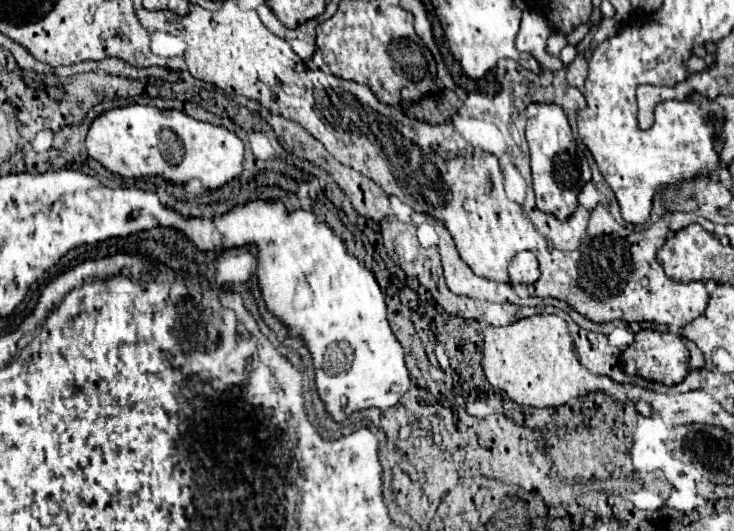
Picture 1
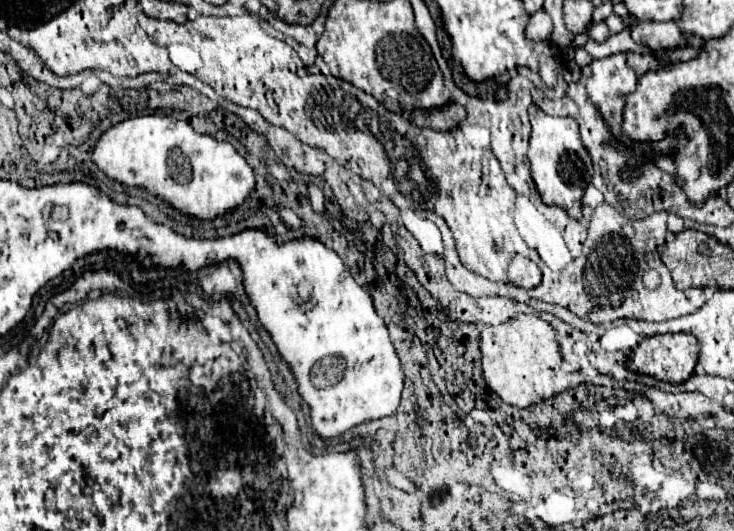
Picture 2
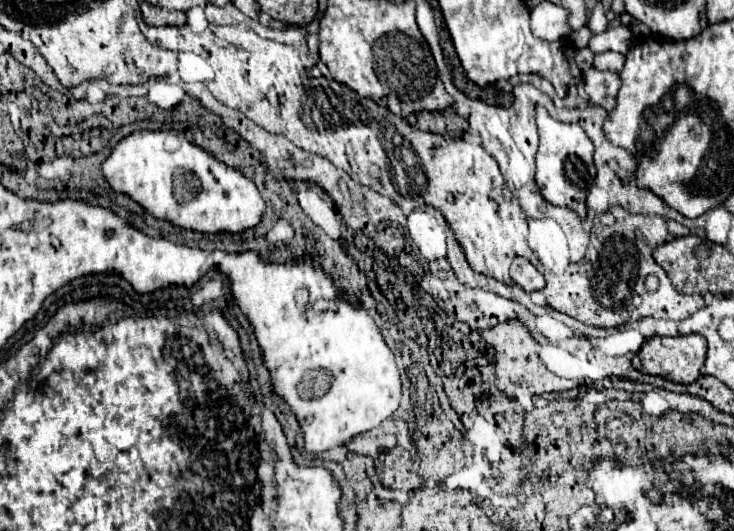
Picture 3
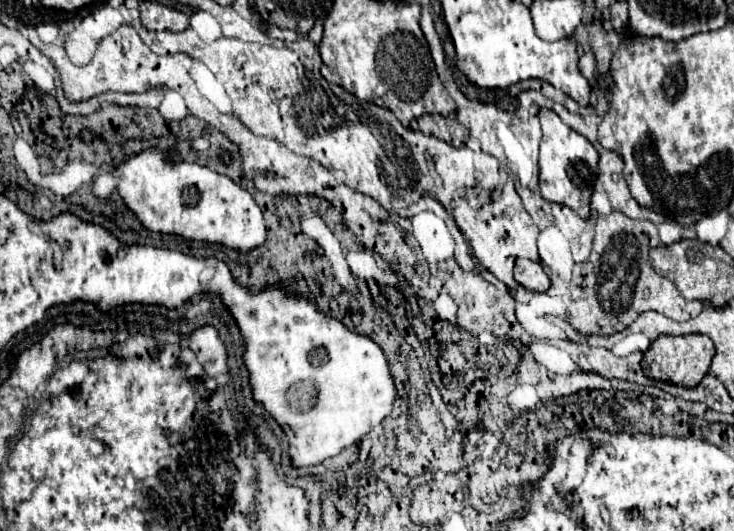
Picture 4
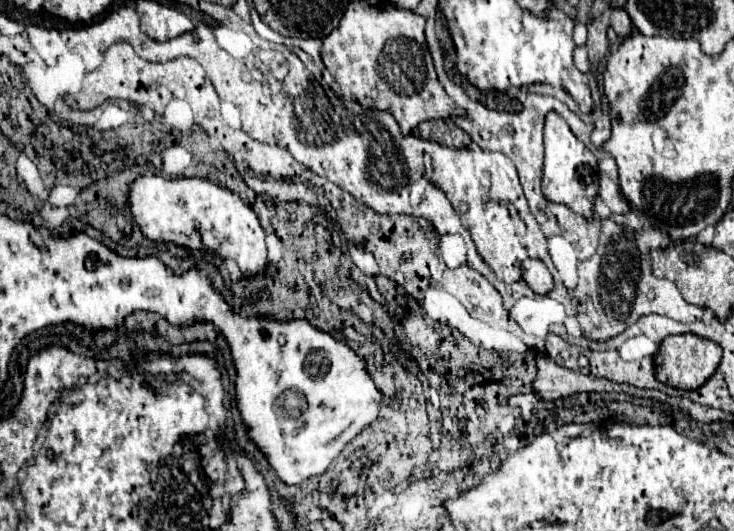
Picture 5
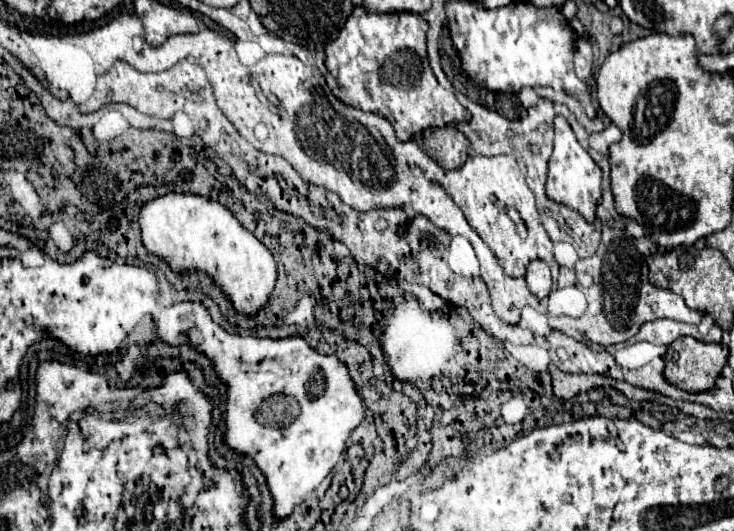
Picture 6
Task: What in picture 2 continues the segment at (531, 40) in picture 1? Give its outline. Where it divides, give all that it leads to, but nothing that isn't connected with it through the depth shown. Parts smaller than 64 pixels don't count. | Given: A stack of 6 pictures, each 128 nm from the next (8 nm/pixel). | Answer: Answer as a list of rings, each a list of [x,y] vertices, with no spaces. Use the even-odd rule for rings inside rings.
[[[542,8],[536,14],[530,16],[528,28],[526,28],[526,36],[530,40],[550,40],[552,34],[552,18],[550,14]]]

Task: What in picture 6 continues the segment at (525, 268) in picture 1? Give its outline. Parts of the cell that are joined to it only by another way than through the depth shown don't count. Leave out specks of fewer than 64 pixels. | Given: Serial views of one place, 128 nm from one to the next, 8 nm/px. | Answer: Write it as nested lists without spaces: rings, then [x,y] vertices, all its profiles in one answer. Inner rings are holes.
[[[532,260],[532,264],[526,270],[526,282],[534,296],[546,298],[552,290],[552,278],[550,278],[548,264],[544,260]]]

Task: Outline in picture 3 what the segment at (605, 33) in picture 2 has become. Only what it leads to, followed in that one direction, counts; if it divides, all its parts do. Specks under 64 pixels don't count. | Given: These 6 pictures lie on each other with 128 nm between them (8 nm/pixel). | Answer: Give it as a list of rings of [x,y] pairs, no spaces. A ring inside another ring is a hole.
[[[596,2],[594,10],[592,10],[592,16],[588,20],[588,28],[594,32],[594,34],[600,34],[608,28],[608,20],[606,20],[606,10],[602,6],[602,2]]]

